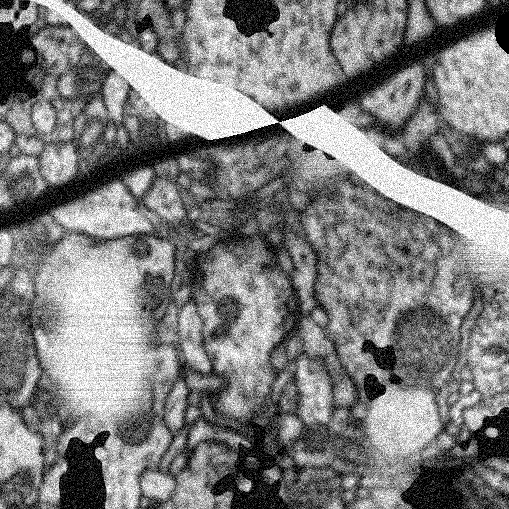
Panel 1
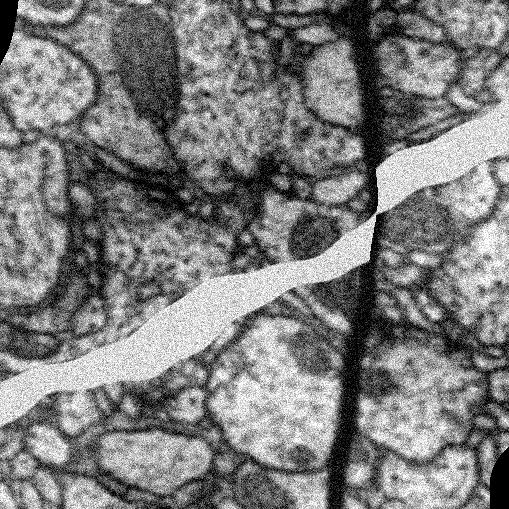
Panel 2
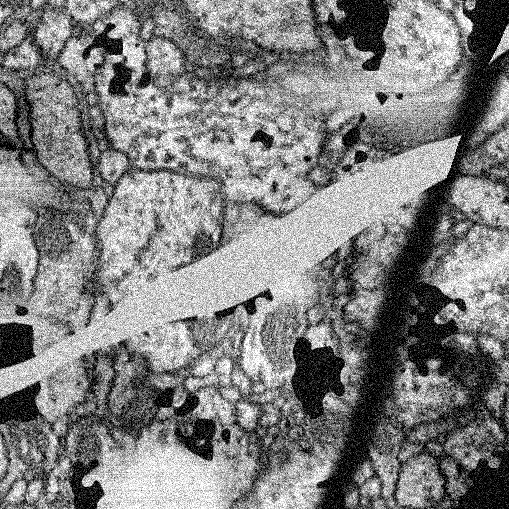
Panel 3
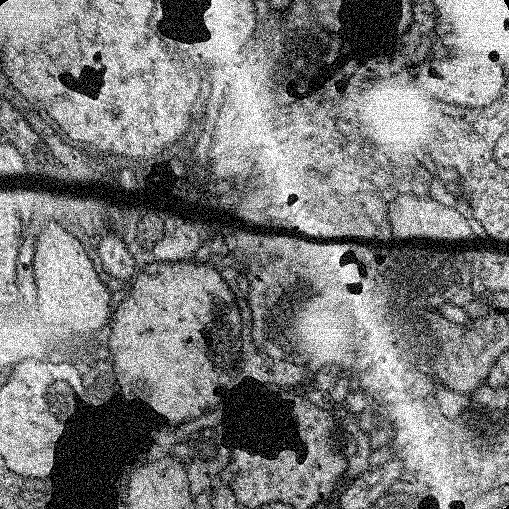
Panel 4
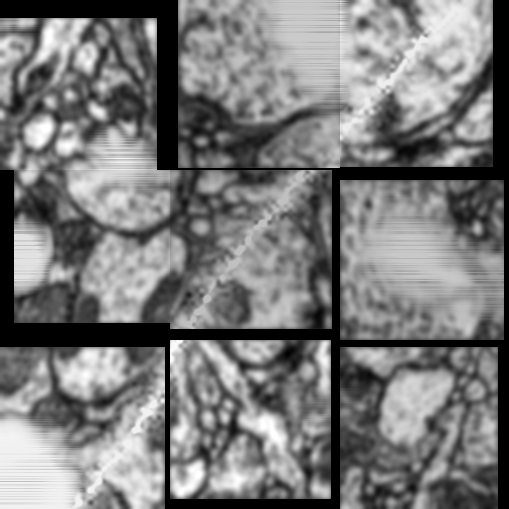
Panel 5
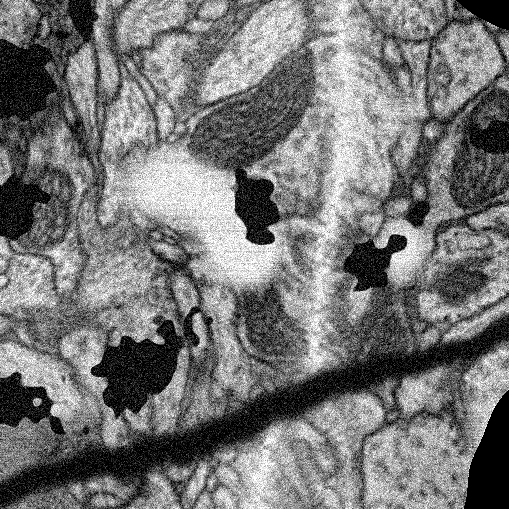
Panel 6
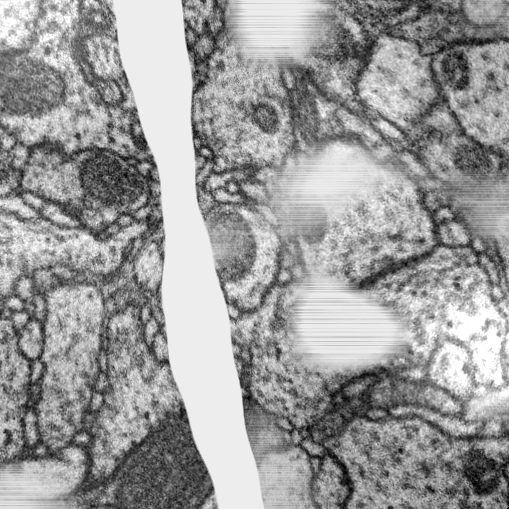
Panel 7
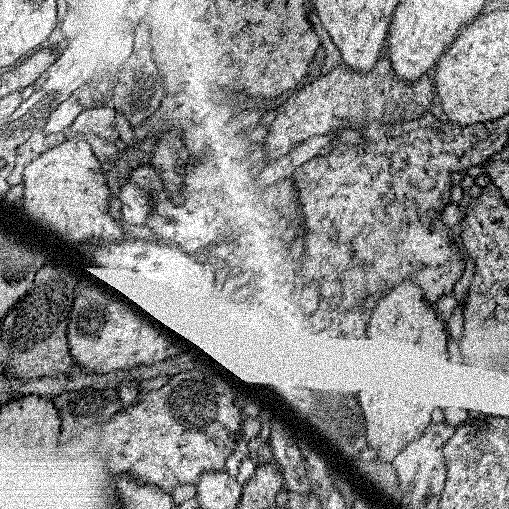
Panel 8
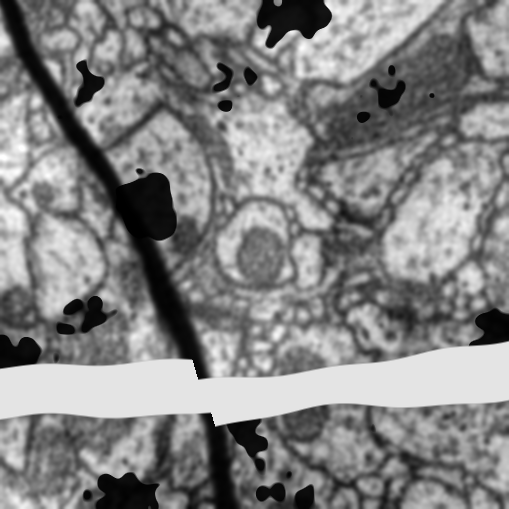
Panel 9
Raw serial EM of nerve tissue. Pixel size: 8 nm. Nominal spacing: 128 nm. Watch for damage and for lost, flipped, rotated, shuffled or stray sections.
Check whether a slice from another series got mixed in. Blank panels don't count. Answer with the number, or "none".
6

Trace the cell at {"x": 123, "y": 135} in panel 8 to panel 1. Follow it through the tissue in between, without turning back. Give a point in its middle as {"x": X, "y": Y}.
{"x": 116, "y": 90}

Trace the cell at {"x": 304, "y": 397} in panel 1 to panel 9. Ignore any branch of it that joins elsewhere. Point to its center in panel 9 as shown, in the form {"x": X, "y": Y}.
{"x": 307, "y": 251}

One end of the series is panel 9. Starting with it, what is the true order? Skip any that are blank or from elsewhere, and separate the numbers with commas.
9, 7, 3, 2, 4, 8, 5, 1

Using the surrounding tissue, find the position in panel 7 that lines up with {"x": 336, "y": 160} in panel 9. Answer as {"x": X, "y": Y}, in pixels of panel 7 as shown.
{"x": 173, "y": 403}

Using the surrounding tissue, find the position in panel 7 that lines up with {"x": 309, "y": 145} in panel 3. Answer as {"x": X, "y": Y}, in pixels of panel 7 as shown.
{"x": 277, "y": 357}

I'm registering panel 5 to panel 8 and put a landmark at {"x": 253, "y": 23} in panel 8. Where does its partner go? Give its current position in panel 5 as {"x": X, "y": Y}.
{"x": 259, "y": 47}

